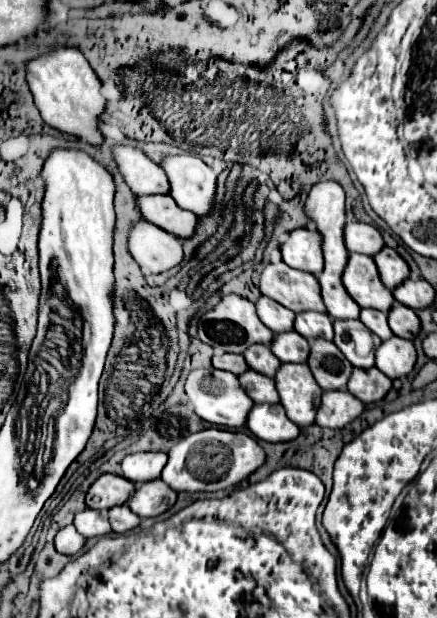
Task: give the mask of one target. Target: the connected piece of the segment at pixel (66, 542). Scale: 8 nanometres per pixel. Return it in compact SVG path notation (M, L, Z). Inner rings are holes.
M69 525L69 527L63 527L57 537L55 537L55 549L63 555L75 555L83 549L85 545L85 537L79 535L79 531L75 529L75 525Z

